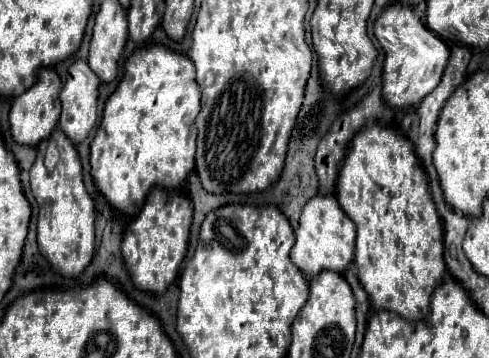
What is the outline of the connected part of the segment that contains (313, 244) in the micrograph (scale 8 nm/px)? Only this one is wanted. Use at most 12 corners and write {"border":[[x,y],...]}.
{"border":[[332,193],[306,201],[292,261],[304,275],[342,273],[356,223]]}

